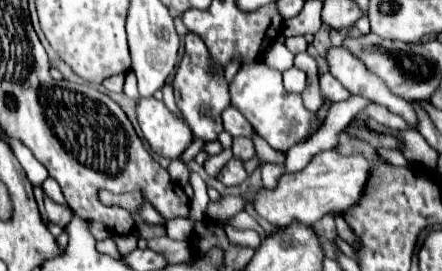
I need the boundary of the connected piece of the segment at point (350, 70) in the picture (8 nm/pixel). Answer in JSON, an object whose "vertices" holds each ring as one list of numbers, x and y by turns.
{"vertices":[[330,47,324,55,324,61,328,65,328,71,352,93,372,99,378,105,388,107,390,111,396,111,398,115,404,115,412,127,416,127,416,115,406,99,398,99,376,79,376,75,368,73,366,67,350,53,344,51,344,47]]}

